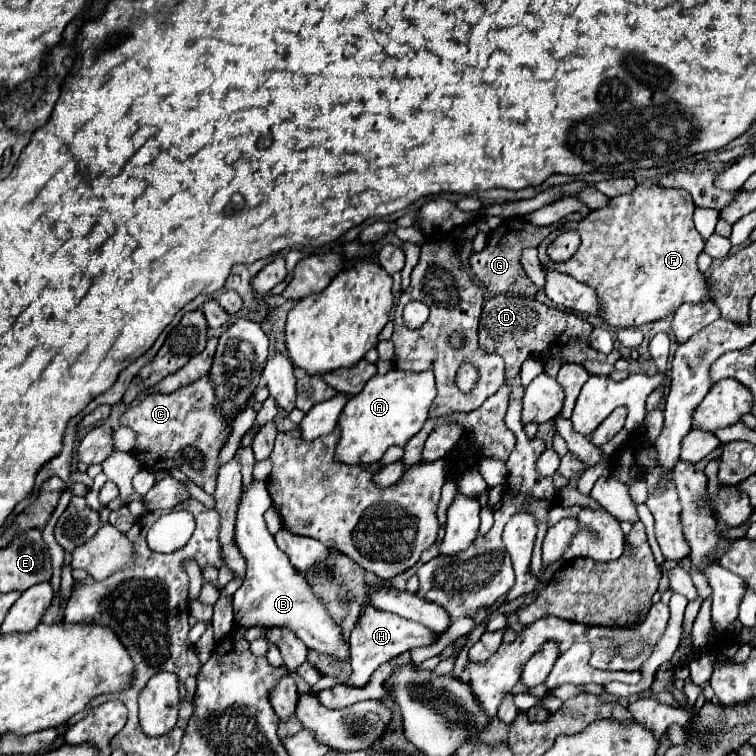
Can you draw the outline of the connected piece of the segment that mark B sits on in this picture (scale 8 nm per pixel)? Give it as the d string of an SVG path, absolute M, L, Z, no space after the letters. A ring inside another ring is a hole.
M252 482L244 488L242 502L236 514L236 544L246 558L246 578L244 584L234 592L234 622L250 628L250 626L282 626L294 632L308 650L316 650L320 654L332 654L340 662L350 658L350 644L346 644L342 636L342 628L334 622L326 606L314 596L312 586L306 582L302 574L290 564L288 556L276 546L274 536L268 532L264 522L264 512L272 506L270 494L264 482Z

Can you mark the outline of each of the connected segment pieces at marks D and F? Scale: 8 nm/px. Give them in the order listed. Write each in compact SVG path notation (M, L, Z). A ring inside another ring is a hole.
M498 294L486 300L482 318L480 318L480 348L486 352L500 354L506 362L506 378L512 380L520 374L520 366L528 358L562 358L562 364L576 362L584 366L590 374L606 374L614 371L614 364L620 358L616 350L610 354L602 354L594 350L588 344L588 336L592 332L592 324L586 322L584 318L572 314L572 312L562 312L558 308L550 308L534 298L526 296L506 296Z
M644 182L634 192L612 198L606 208L592 210L584 220L566 222L550 232L538 246L538 256L546 268L570 274L578 282L592 286L602 300L608 324L638 328L674 314L684 302L712 302L712 286L696 268L696 258L704 250L705 242L694 228L692 212L690 192ZM572 228L580 232L582 244L568 262L554 264L546 248L556 236Z

